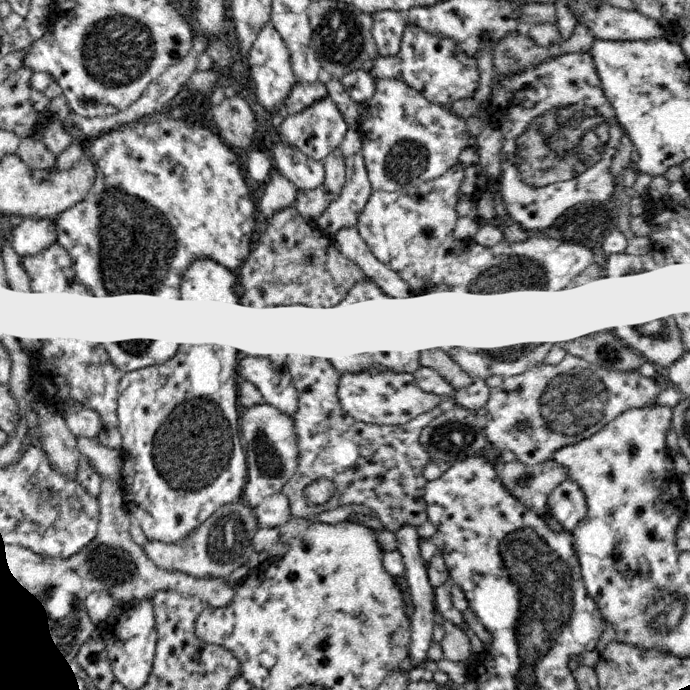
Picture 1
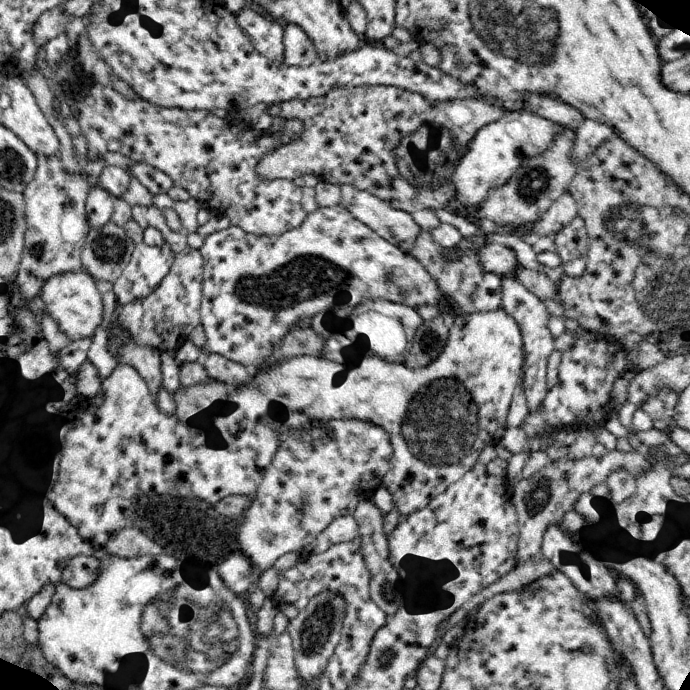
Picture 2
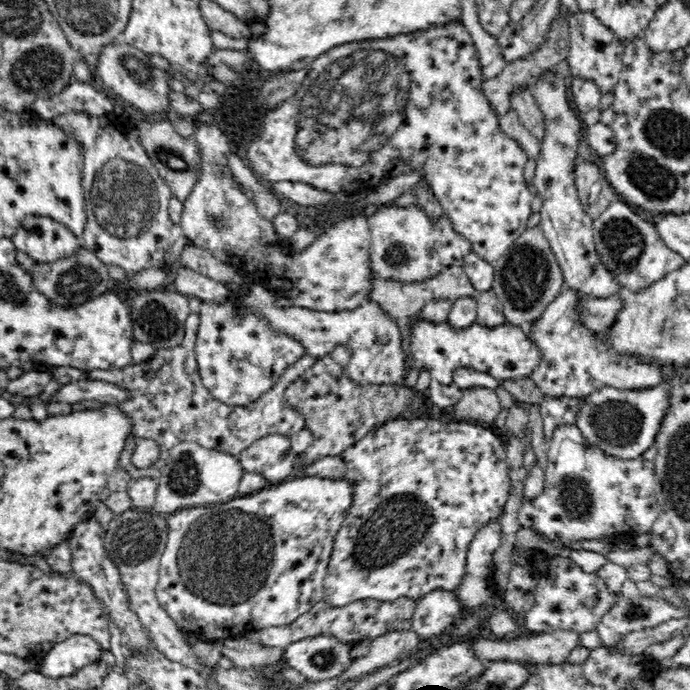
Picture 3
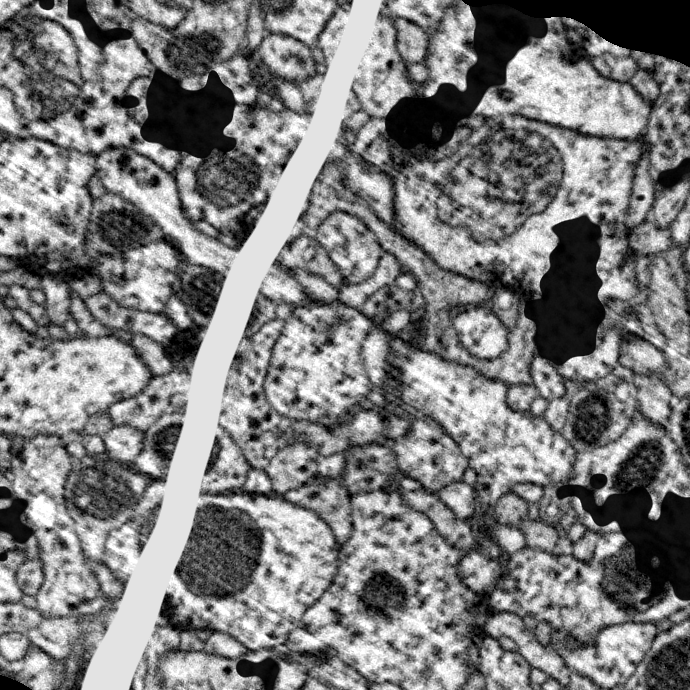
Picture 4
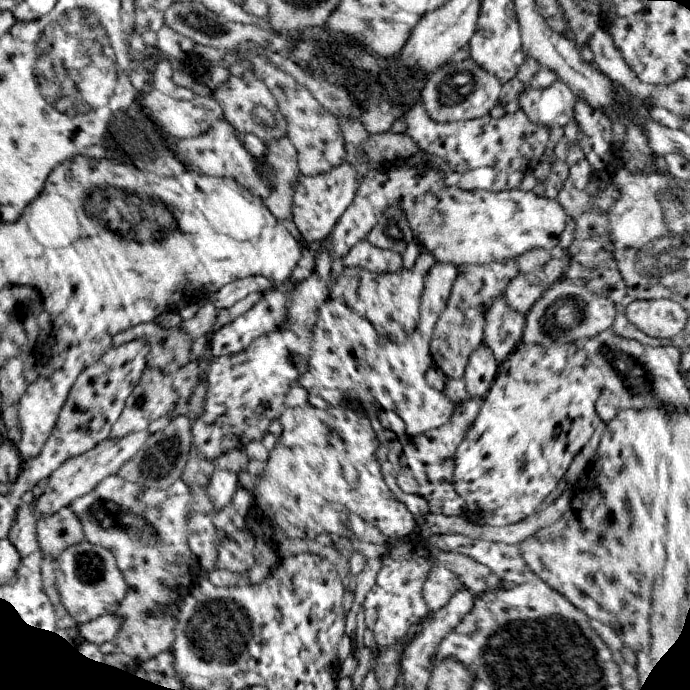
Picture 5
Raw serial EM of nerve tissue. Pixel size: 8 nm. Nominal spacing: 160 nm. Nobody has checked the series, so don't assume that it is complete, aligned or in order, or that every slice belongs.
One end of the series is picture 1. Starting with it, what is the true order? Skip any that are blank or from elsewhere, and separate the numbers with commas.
1, 3, 4, 5, 2

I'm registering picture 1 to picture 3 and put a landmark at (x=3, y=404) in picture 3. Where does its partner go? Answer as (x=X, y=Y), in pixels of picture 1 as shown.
(x=418, y=598)

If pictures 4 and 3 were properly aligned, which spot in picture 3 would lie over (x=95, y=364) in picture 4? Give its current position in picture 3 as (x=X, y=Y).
(x=99, y=427)

